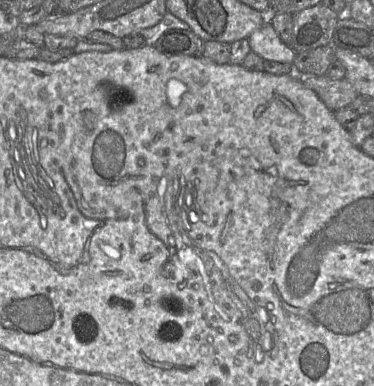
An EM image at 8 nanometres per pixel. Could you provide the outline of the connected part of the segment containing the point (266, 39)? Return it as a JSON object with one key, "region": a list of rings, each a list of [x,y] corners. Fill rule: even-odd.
{"region":[[[269,20],[248,38],[251,50],[267,61],[292,64],[296,52],[285,44]]]}

